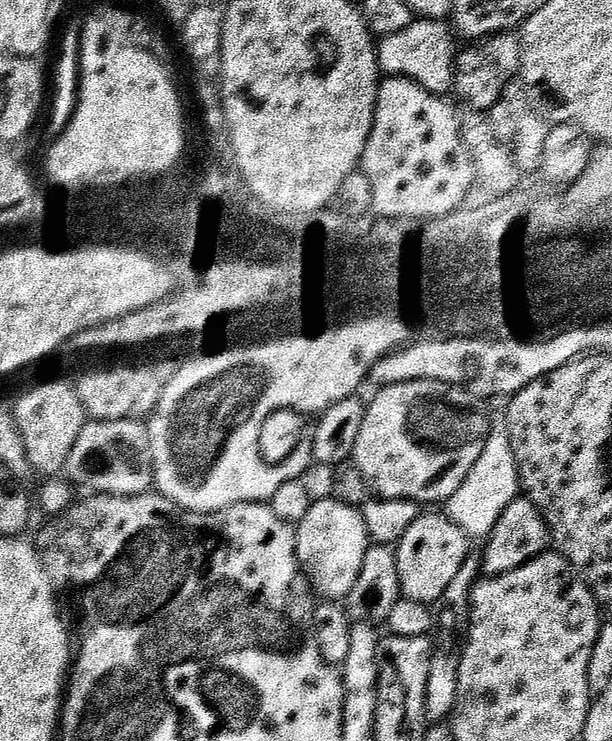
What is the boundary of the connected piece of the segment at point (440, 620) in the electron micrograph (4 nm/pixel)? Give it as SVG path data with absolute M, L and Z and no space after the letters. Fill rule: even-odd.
M470 554L458 574L446 586L442 598L430 605L432 609L432 657L430 658L430 678L426 678L425 717L432 722L444 722L449 719L454 710L454 702L458 698L458 670L464 653L464 642L470 623L472 607L472 587L481 579L482 560L479 555Z

